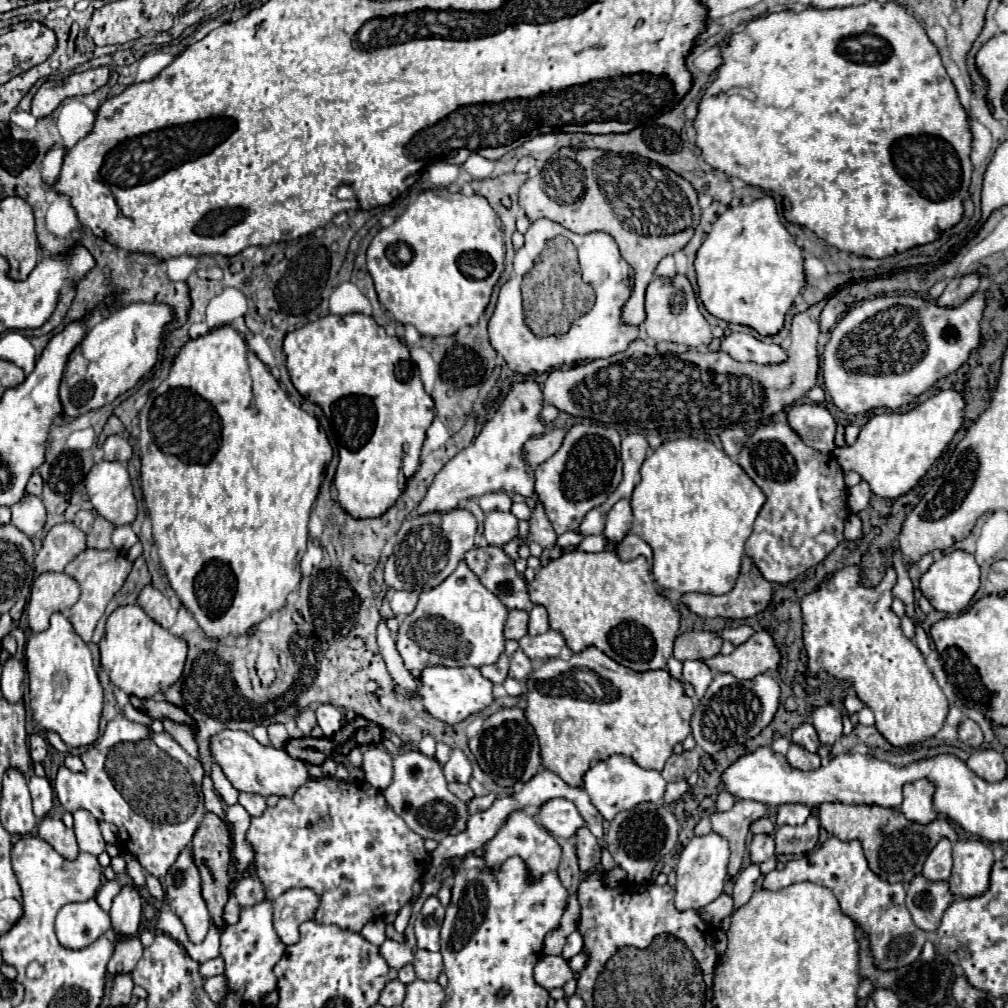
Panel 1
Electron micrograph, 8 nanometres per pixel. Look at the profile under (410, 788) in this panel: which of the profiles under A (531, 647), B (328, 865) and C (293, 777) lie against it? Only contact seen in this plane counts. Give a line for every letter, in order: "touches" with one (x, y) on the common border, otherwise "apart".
A: apart
B: touches (400, 817)
C: apart

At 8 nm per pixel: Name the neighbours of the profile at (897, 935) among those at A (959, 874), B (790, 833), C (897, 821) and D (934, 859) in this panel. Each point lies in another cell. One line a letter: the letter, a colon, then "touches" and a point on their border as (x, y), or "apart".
A: apart
B: touches (809, 852)
C: touches (867, 860)
D: apart

